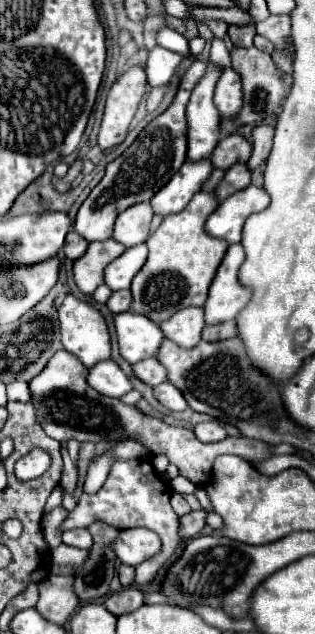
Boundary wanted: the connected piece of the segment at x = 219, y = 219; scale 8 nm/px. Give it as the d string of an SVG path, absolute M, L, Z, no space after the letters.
M249 186L247 190L233 194L231 198L223 200L217 206L211 218L207 218L207 234L227 240L227 250L231 244L241 244L241 232L245 220L251 214L265 210L269 202L271 202L269 194L257 186Z

